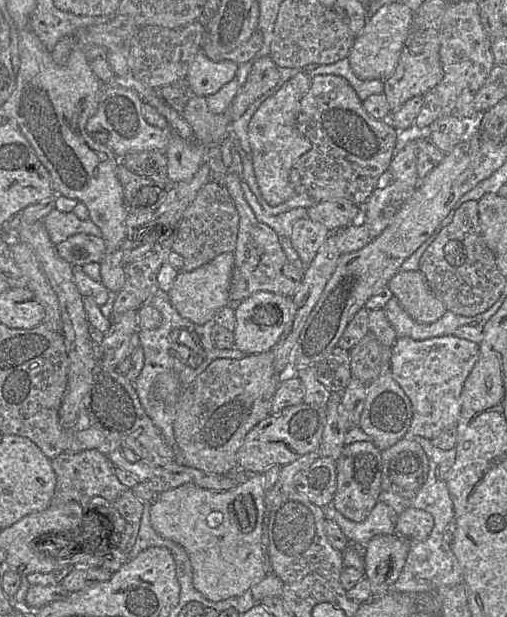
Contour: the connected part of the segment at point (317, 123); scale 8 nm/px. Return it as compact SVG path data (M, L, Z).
M313 76L310 89L300 104L297 128L310 141L311 148L293 163L289 175L291 186L296 193L308 195L316 203L343 199L364 207L380 176L389 170L393 156L408 135L401 134L388 120L373 119L364 110L362 101L348 80L341 76Z

